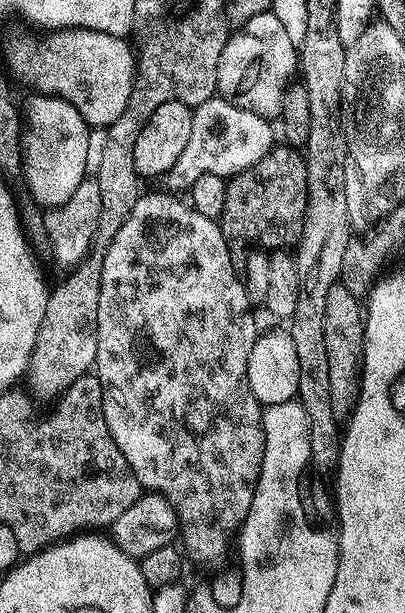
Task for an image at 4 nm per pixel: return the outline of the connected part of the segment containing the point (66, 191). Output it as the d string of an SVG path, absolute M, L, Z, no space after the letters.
M58 96L45 97L44 103L46 108L26 108L21 109L22 113L22 176L26 180L28 190L32 190L32 198L36 198L36 202L42 205L43 209L58 208L64 202L68 202L68 198L72 198L72 194L80 186L82 180L87 179L88 173L88 142L91 127L80 114L80 110L76 110L76 106L72 106L68 102L64 102Z

